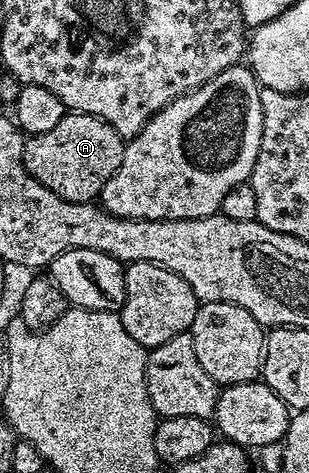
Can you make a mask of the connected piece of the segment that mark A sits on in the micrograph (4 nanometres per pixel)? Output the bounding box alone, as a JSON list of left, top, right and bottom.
[23,111,124,203]

